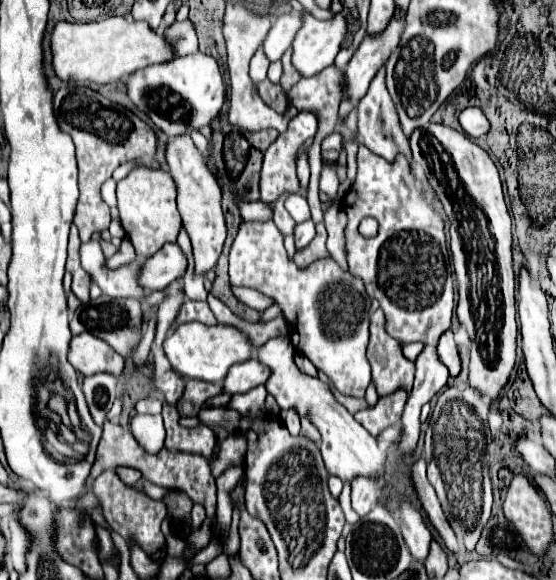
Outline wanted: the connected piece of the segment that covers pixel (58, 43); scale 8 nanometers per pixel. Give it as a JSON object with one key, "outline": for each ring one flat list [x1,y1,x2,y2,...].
{"outline":[[108,17,96,23,56,23,52,31,52,65,62,81,124,81,138,69,176,59,174,45,144,21]]}

